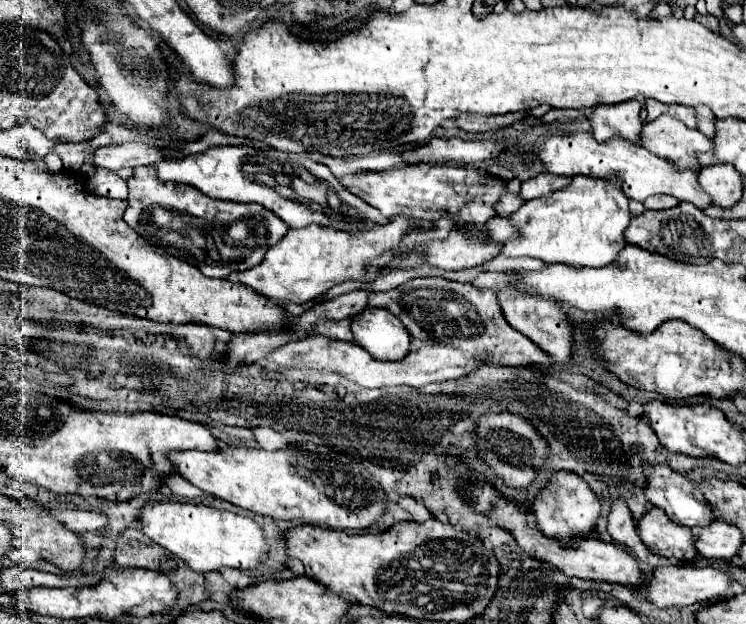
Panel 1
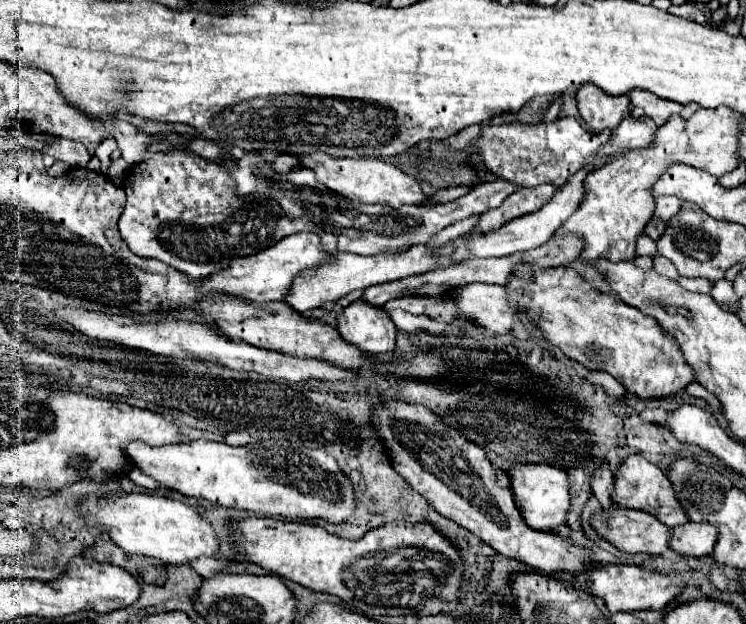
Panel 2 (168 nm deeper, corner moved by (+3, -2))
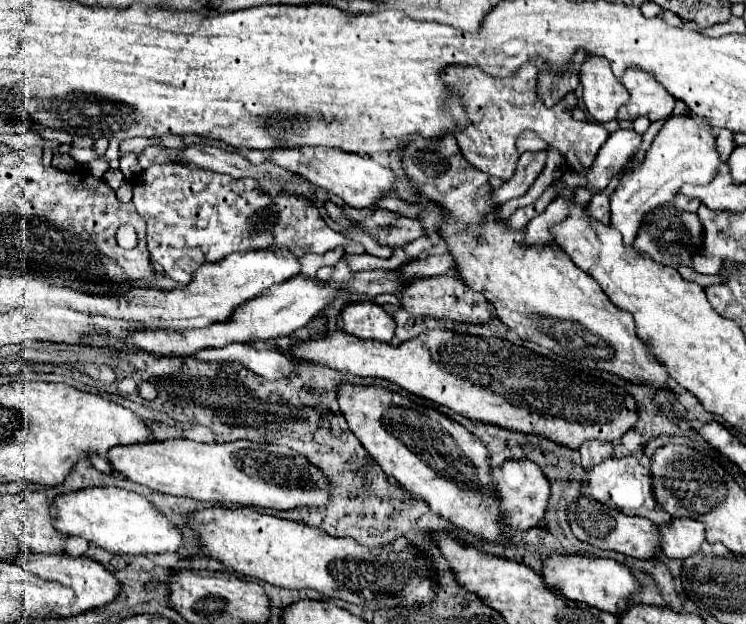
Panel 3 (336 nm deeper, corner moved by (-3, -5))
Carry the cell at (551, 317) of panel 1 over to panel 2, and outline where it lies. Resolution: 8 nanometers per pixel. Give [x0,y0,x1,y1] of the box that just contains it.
[451,283,519,335]

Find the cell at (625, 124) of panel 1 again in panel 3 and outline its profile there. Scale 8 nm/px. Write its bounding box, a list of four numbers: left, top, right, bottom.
[579,56,629,122]

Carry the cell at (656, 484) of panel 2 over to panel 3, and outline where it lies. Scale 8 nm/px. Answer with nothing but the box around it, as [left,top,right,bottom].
[579,456,671,526]

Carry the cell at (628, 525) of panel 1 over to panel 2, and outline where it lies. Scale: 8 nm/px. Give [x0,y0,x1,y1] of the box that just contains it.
[591,467,613,509]

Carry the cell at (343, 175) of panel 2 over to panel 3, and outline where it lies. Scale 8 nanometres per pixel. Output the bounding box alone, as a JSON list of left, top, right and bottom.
[269,148,395,208]

